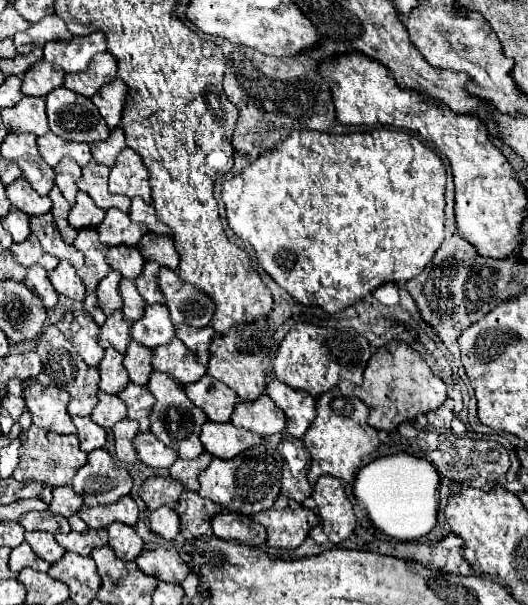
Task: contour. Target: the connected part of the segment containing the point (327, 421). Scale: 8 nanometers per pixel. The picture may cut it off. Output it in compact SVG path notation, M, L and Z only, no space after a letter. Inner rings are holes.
M337 387L319 395L317 399L317 417L307 429L303 443L311 455L311 467L307 479L313 485L321 475L337 477L345 483L355 479L355 473L361 469L363 457L371 455L379 447L377 431L367 423L369 409L357 397L345 397Z

